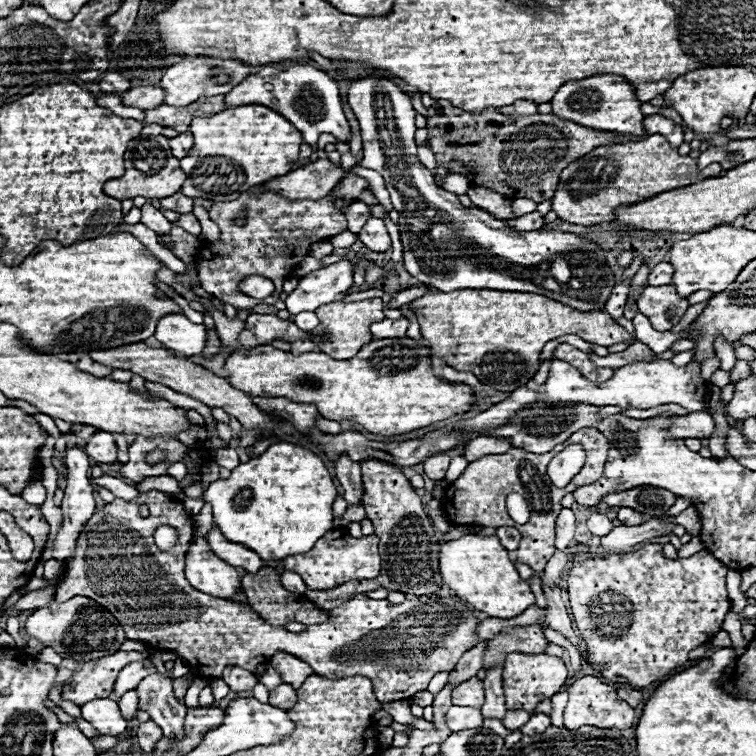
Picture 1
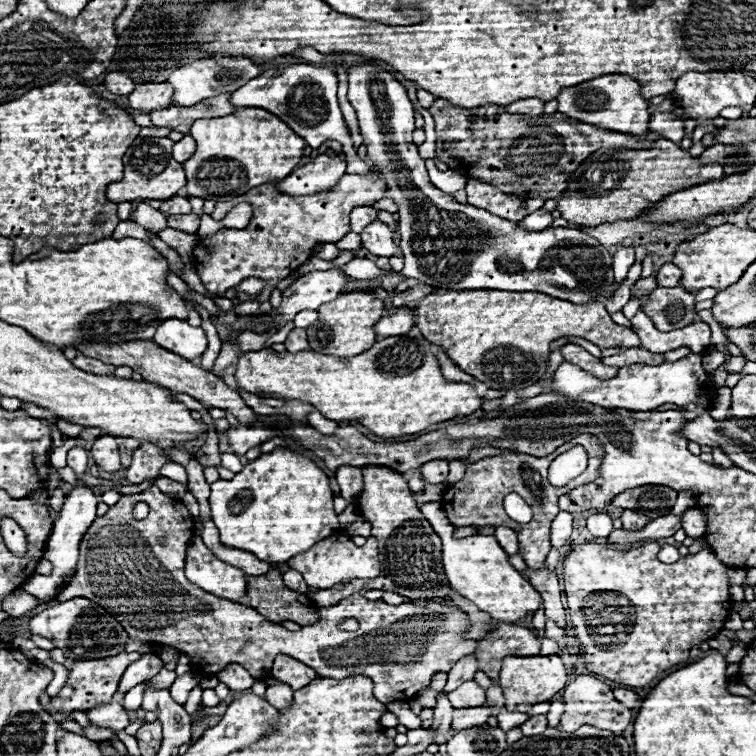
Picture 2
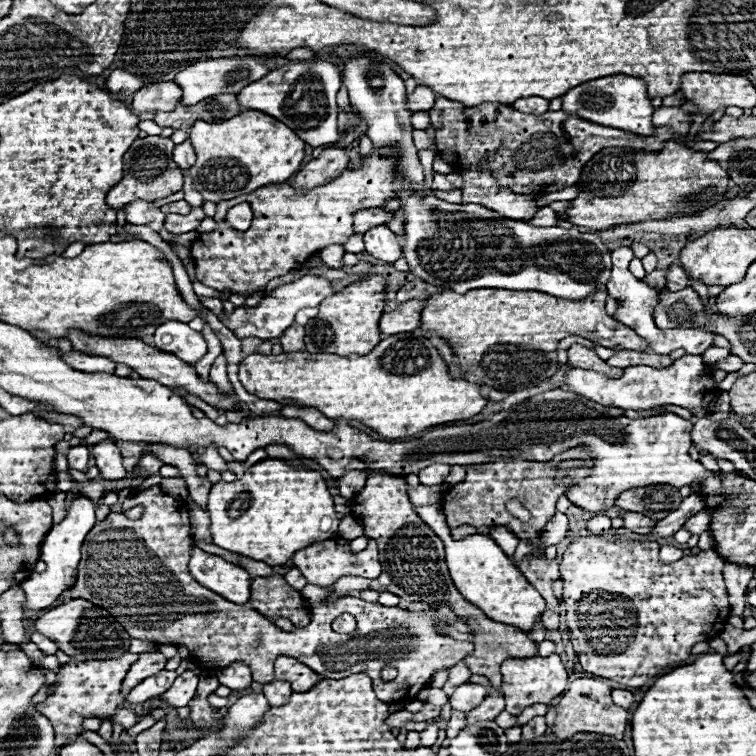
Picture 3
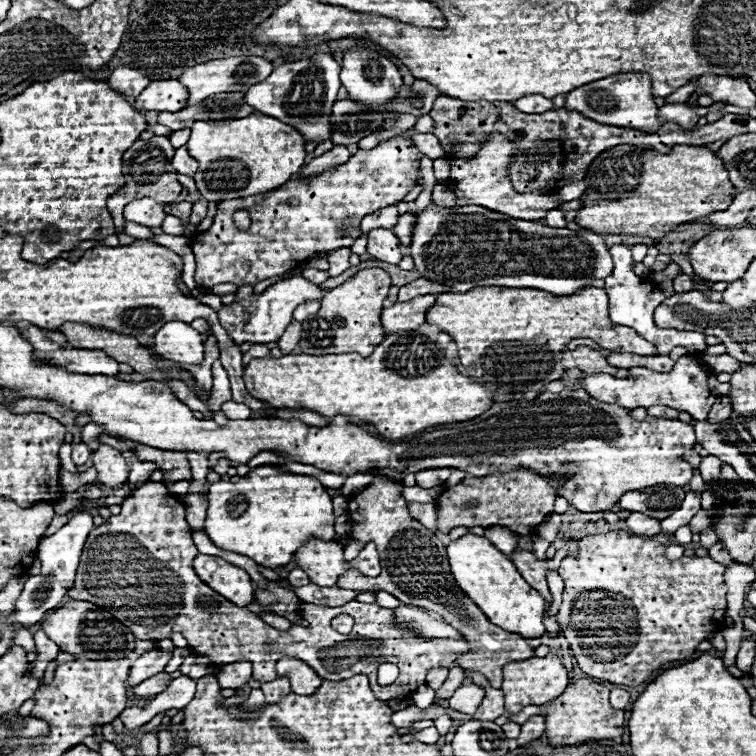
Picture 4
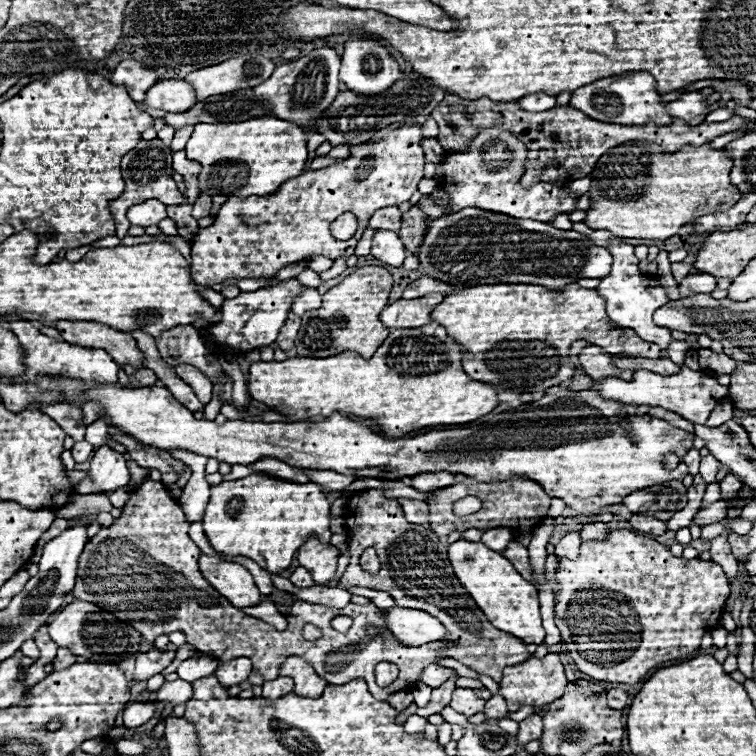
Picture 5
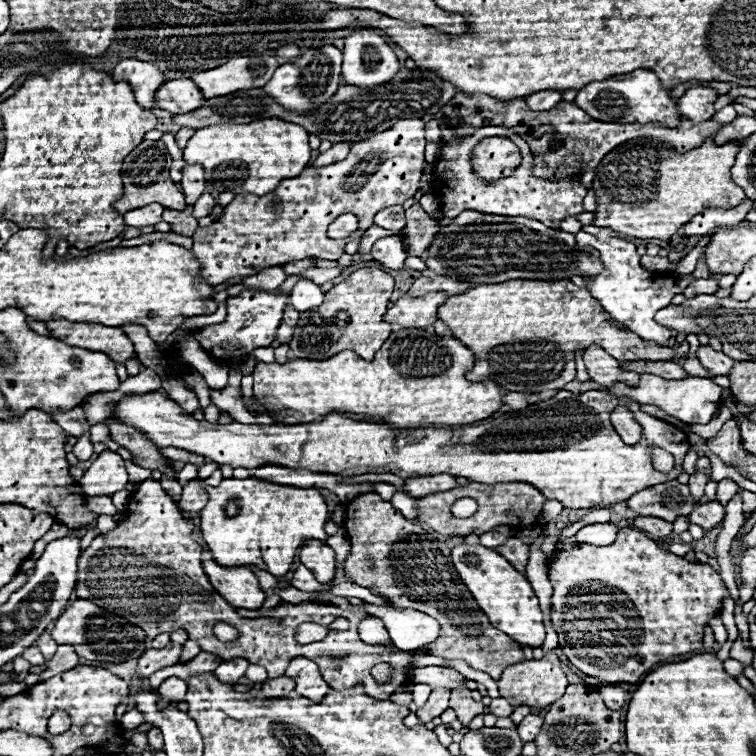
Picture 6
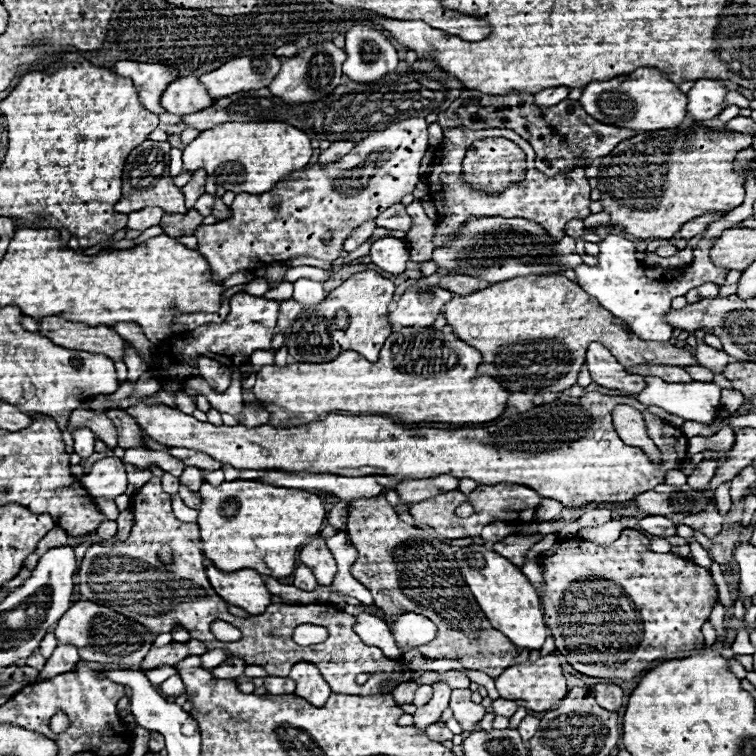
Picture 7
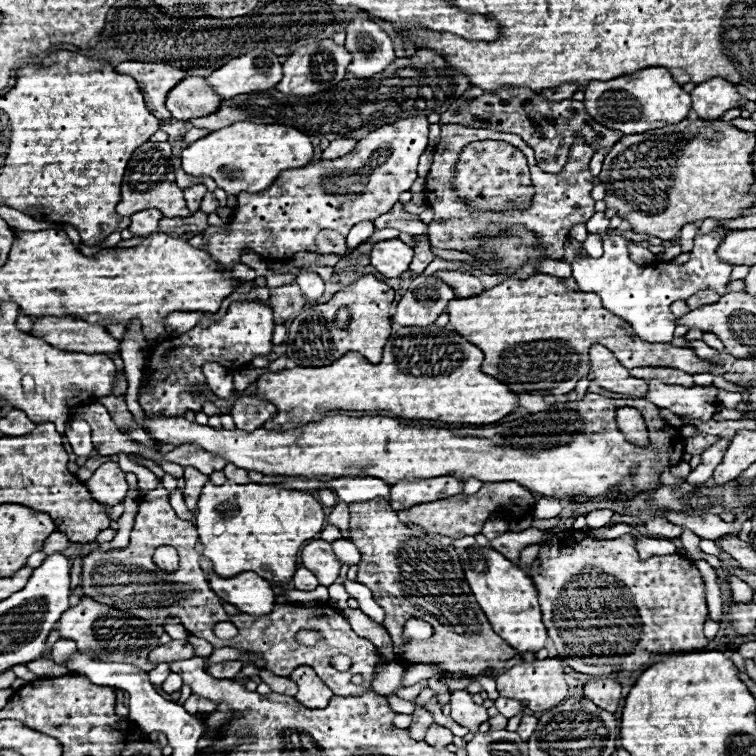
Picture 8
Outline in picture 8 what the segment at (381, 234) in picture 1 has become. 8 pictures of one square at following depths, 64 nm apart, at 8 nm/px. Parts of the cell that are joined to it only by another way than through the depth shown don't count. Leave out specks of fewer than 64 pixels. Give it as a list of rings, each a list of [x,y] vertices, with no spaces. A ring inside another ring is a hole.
[[[382,240],[374,244],[370,260],[372,266],[384,278],[398,278],[408,270],[412,256],[414,256],[414,248],[404,244],[402,240]]]

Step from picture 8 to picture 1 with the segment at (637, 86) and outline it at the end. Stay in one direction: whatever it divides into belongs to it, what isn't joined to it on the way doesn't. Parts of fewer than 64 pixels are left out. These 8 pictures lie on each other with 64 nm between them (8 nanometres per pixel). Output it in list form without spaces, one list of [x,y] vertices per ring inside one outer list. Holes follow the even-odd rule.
[[[604,74],[604,76],[592,76],[588,80],[568,82],[552,98],[552,112],[564,120],[572,120],[576,124],[602,132],[618,132],[618,134],[634,134],[634,136],[646,134],[644,114],[640,108],[642,102],[636,100],[632,84],[616,74]]]

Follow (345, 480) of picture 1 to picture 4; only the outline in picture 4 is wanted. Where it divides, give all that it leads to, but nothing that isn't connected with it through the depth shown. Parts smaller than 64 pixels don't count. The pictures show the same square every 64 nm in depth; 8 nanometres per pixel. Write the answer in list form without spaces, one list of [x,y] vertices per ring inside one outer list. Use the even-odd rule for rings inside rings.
[[[352,474],[346,478],[346,484],[340,488],[344,496],[354,496],[358,492],[362,492],[368,484],[374,482],[372,474]]]

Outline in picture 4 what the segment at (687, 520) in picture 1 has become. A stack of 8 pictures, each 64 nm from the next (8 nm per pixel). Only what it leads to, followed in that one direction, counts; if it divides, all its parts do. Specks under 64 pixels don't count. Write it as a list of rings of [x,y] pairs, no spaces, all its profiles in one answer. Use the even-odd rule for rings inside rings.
[[[700,510],[694,518],[692,518],[692,522],[688,524],[690,528],[692,528],[692,532],[702,532],[704,528],[708,528],[712,522],[710,522],[710,518],[706,516],[706,510]]]

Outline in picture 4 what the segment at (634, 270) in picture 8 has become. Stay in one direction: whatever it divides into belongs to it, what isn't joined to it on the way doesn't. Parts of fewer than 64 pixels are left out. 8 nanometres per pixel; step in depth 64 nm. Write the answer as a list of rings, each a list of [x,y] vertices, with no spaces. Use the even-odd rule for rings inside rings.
[[[614,244],[612,246],[612,258],[614,258],[614,272],[604,280],[606,286],[606,294],[610,298],[610,320],[614,324],[620,324],[620,326],[628,326],[628,328],[634,328],[644,340],[656,344],[658,348],[658,354],[668,354],[674,346],[684,346],[688,348],[688,354],[696,354],[696,352],[704,352],[706,350],[706,344],[704,344],[704,334],[694,331],[680,331],[670,328],[658,328],[658,326],[652,326],[652,312],[656,310],[656,306],[662,304],[664,300],[664,294],[662,290],[650,282],[648,278],[638,278],[634,274],[634,260],[632,254],[630,254],[630,246],[624,246],[624,244]]]

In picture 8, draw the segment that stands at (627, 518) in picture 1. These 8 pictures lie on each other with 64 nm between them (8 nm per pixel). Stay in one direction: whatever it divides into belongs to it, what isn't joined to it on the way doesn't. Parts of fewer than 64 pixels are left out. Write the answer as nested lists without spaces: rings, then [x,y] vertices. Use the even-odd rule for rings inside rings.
[[[650,518],[646,522],[646,532],[652,536],[664,536],[664,538],[680,538],[680,534],[684,532],[684,528],[674,526],[670,522],[666,522],[664,518]]]

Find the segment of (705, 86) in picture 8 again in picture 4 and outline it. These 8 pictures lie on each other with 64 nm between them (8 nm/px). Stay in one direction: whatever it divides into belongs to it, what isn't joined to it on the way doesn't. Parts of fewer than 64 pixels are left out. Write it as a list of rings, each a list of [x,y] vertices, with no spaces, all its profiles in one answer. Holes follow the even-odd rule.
[[[676,102],[676,104],[664,104],[660,106],[658,112],[660,118],[664,118],[666,122],[678,122],[682,128],[694,128],[698,122],[698,114],[696,110],[690,106],[690,102]]]

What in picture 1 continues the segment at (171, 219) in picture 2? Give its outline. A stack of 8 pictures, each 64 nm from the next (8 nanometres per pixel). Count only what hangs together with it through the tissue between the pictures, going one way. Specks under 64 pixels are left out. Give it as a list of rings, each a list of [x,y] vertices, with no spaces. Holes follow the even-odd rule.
[[[182,214],[182,216],[174,222],[174,226],[180,226],[180,228],[184,228],[186,232],[190,232],[190,234],[194,234],[194,236],[200,234],[200,222],[196,220],[194,214]]]

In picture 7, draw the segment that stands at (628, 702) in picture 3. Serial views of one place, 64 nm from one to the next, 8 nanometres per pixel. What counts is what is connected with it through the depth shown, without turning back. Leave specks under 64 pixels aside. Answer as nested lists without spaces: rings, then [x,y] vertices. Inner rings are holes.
[[[594,684],[590,686],[590,692],[596,698],[596,702],[610,712],[618,712],[618,708],[622,706],[624,694],[622,688],[616,684]]]

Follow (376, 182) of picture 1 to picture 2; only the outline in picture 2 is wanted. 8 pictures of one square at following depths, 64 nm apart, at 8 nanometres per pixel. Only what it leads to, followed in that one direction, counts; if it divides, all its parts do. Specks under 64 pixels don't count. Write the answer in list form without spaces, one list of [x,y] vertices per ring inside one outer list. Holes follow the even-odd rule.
[[[294,64],[280,70],[276,68],[264,70],[258,78],[250,80],[248,84],[232,92],[232,104],[236,108],[264,108],[280,116],[280,120],[284,120],[312,148],[318,148],[326,140],[340,142],[343,153],[348,159],[346,172],[368,175],[370,165],[358,158],[357,151],[353,148],[351,136],[348,136],[348,128],[344,126],[344,118],[338,108],[336,90],[338,90],[338,78],[332,68],[322,64]]]

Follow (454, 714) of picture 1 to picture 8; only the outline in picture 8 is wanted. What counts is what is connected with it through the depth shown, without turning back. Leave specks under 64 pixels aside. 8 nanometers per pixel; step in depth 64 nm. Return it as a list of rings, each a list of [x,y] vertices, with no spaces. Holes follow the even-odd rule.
[[[498,698],[494,704],[496,704],[498,712],[500,712],[502,716],[506,716],[506,718],[512,718],[512,716],[520,714],[522,708],[524,708],[518,700],[510,700],[510,698]]]

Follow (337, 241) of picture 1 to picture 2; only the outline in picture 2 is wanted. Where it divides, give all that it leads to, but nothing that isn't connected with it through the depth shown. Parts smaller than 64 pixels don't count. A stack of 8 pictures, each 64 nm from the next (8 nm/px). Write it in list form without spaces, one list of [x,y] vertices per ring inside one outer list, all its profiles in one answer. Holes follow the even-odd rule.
[[[354,232],[346,234],[346,236],[338,242],[338,248],[340,248],[340,250],[360,250],[360,248],[362,248],[360,236],[358,236],[358,234],[354,234]]]

